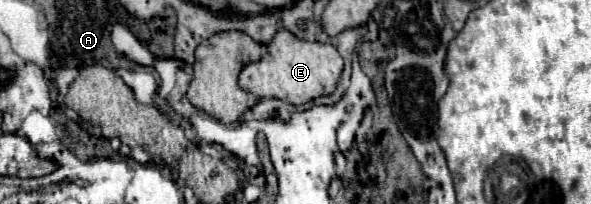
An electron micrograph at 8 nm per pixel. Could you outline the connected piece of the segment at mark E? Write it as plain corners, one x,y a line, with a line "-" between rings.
280,28
270,44
266,44
266,54
250,62
240,72
240,86
258,98
280,98
294,106
308,100
334,92
342,74
342,56
336,46
324,42
308,42
296,38
290,30

